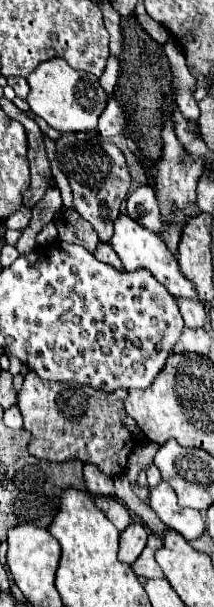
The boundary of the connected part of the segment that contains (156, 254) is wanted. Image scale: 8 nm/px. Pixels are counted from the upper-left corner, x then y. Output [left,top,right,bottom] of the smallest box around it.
[110,215,198,299]

